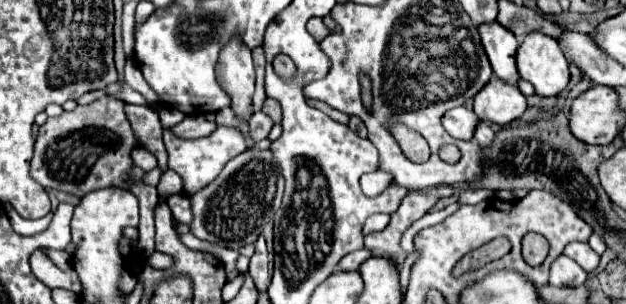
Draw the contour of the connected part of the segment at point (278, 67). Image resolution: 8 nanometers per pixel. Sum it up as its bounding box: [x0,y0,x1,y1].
[274,53,296,81]

